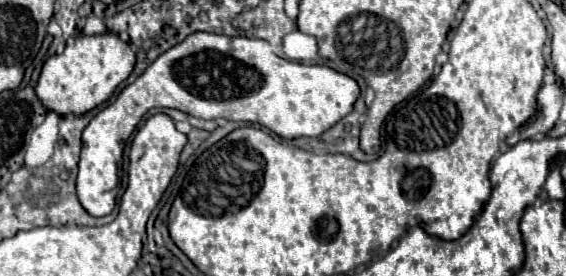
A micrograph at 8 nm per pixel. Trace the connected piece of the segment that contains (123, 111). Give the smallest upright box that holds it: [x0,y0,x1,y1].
[77,33,361,217]

